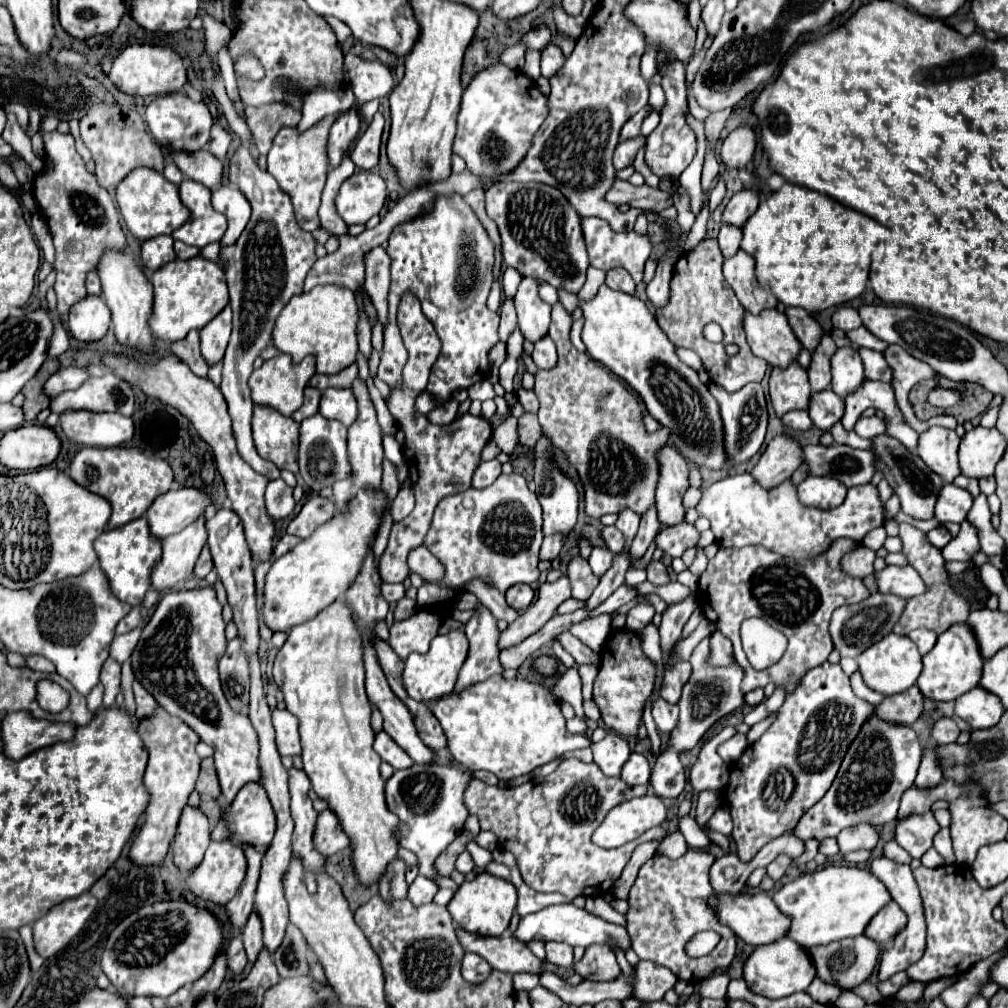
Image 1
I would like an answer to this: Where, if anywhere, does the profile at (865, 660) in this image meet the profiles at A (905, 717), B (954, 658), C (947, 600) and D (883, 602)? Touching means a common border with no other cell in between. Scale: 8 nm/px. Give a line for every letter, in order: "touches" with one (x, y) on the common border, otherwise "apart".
A: touches (900, 692)
B: touches (921, 669)
C: touches (899, 634)
D: touches (872, 644)

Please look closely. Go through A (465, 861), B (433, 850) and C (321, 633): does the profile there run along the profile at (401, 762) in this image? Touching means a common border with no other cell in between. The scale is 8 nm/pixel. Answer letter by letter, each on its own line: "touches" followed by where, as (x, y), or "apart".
A: apart
B: touches (404, 768)
C: touches (374, 748)

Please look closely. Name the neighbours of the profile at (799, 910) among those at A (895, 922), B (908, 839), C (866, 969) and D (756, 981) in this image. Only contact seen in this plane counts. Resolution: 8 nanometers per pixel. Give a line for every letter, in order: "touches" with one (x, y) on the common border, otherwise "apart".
A: touches (876, 915)
B: apart
C: touches (835, 940)
D: touches (797, 942)

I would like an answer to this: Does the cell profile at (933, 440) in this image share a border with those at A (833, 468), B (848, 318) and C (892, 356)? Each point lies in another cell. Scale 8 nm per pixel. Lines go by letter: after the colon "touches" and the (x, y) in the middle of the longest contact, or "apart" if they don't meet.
A: apart
B: apart
C: touches (938, 425)

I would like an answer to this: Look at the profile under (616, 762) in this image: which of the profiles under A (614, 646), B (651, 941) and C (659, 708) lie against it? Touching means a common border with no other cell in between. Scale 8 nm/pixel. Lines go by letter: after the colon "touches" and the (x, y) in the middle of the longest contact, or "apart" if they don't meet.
A: touches (618, 734)
B: apart
C: apart

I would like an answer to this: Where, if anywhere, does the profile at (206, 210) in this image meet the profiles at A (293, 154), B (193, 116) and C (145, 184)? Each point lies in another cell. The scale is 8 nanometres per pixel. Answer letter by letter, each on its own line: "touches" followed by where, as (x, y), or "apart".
A: apart
B: apart
C: touches (186, 208)

